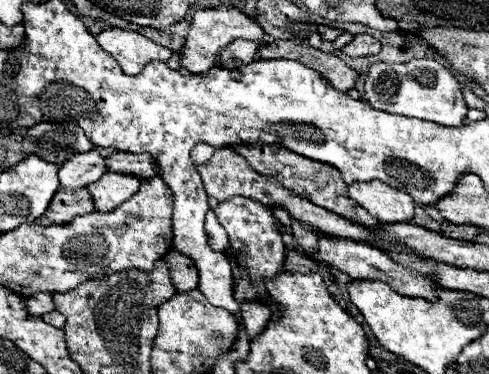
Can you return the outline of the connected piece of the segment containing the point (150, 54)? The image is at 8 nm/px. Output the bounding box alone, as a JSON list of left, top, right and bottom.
[98,28,172,76]

